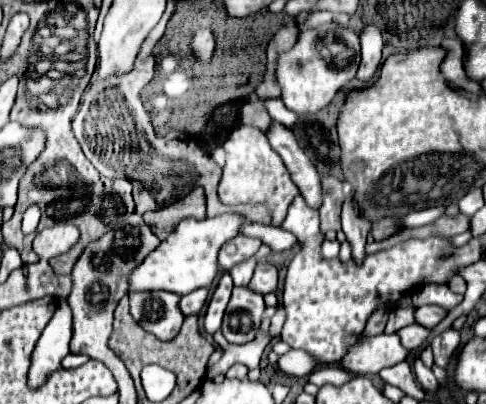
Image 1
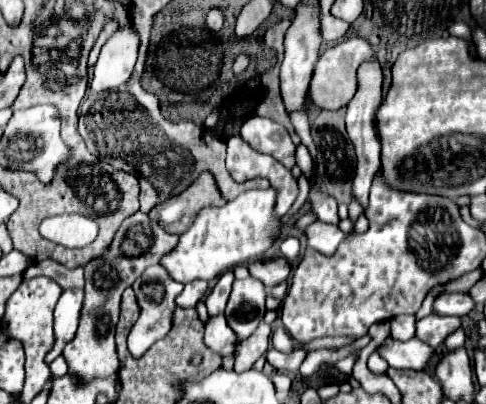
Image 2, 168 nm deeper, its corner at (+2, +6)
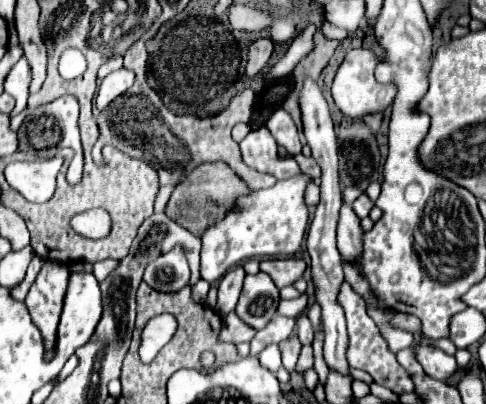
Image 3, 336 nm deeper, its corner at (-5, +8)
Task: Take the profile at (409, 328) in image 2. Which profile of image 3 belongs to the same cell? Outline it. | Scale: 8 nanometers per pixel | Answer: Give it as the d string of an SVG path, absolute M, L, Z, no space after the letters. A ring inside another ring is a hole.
M422 335L422 344L432 344L433 346L440 348L441 350L443 350L444 352L446 352L447 354L450 354L451 356L454 356L456 353L456 346L454 346L454 344L449 340L449 339L439 339L439 340L431 340L427 337L425 337L424 335Z

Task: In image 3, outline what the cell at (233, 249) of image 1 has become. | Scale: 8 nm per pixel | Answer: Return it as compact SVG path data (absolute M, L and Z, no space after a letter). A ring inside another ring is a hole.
M298 154L298 156L296 156L296 162L300 164L300 168L302 168L302 172L304 172L304 174L312 176L314 181L320 180L322 171L318 168L318 164L314 162L314 158L312 158L312 156L310 156L310 158L306 158L304 154Z

